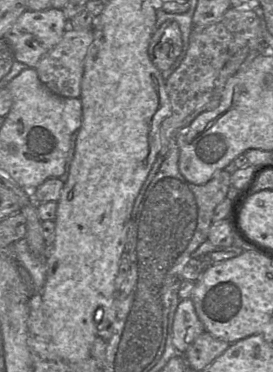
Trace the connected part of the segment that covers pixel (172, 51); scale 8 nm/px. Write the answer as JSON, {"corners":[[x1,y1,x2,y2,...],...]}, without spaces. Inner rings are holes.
{"corners":[[165,21,152,35,148,54,159,71,169,69,182,51,180,28,175,21]]}

